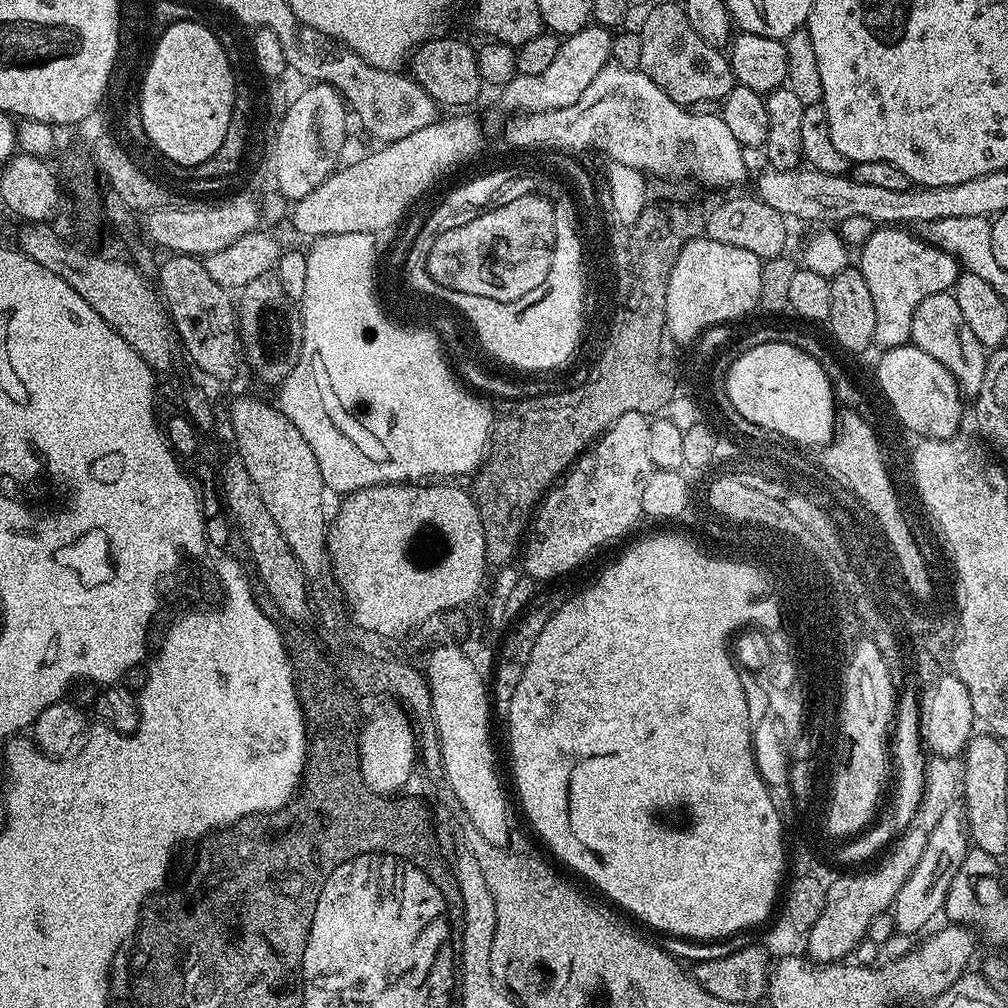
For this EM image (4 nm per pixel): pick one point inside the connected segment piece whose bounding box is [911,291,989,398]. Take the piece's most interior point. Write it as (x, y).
(939, 327)

